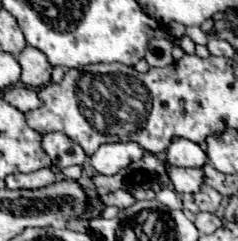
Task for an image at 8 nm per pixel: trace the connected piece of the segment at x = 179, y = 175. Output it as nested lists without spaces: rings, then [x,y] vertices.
[[[170,164],[168,166],[168,174],[170,174],[170,180],[174,182],[176,190],[178,192],[200,192],[202,188],[202,182],[204,182],[204,172],[200,168],[172,168]]]

